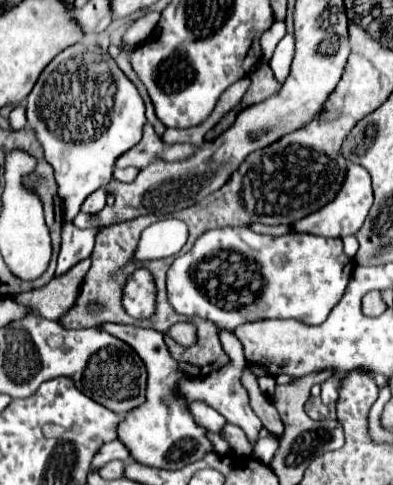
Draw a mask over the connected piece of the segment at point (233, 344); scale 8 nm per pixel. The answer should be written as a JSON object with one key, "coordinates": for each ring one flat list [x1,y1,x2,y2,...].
{"coordinates":[[221,332,219,338,221,338,223,350,225,350,227,356,231,358,231,362,229,362,227,366,223,366,221,370,215,370,215,372,209,373,208,376,184,376,179,380,177,390,186,400,189,400,189,402,193,402,193,400,203,400,203,402,207,402,211,408,215,408,219,414,223,414,223,416,227,418,227,422,239,426,239,428,247,434,247,440,249,440,251,444,255,444,257,438,259,438,261,420,259,420,259,418,255,416,255,412,251,410,247,390,245,390,243,384,241,384,241,376,243,376,243,372,245,372,245,368,247,368,247,360,245,360,241,342,239,342,231,332]]}

